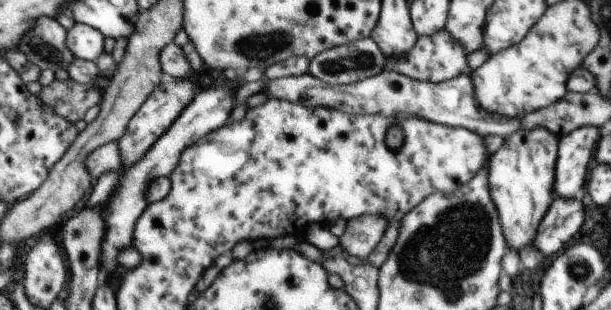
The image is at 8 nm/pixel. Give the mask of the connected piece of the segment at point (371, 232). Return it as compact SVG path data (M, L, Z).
M367 215L347 220L347 228L340 237L339 245L346 255L357 256L365 262L390 225L390 219L381 215Z

